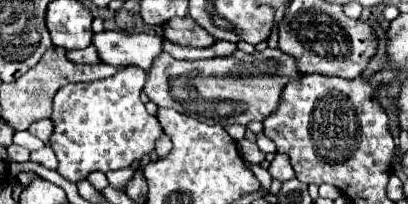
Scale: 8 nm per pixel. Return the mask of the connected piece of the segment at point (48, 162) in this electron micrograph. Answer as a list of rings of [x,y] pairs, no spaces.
[[[45,145],[39,151],[33,151],[31,153],[31,161],[39,163],[39,165],[43,165],[47,169],[57,169],[57,157],[55,157],[55,153],[53,153],[53,149],[49,145]]]

